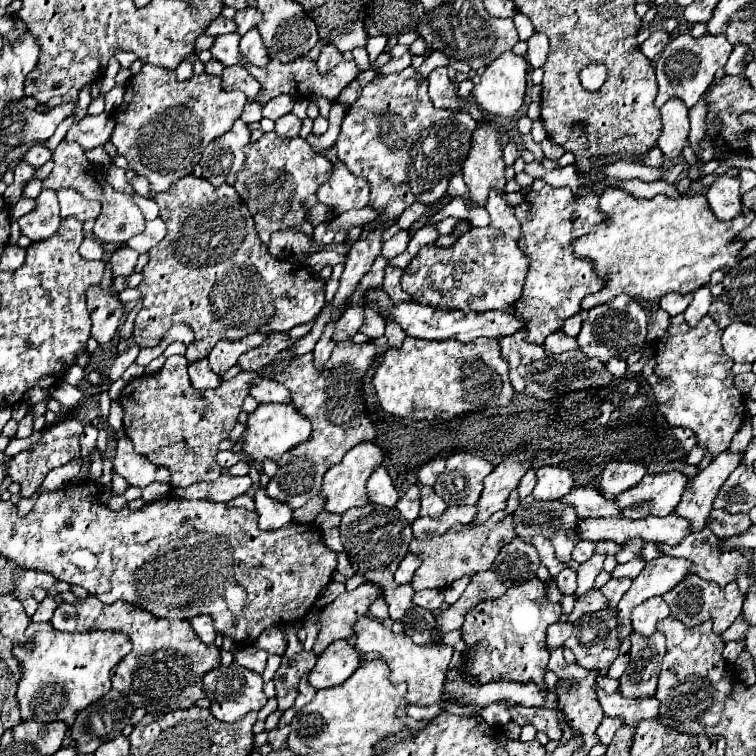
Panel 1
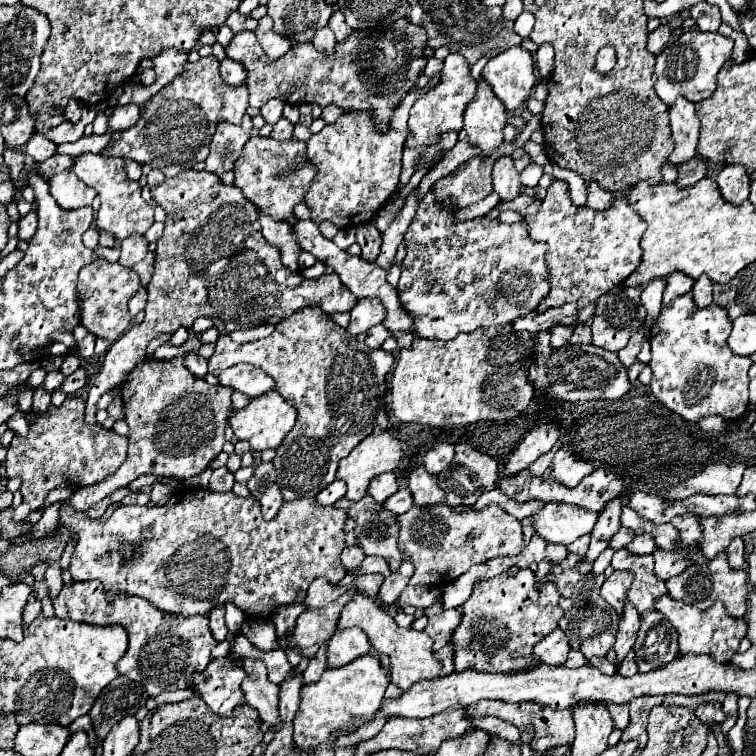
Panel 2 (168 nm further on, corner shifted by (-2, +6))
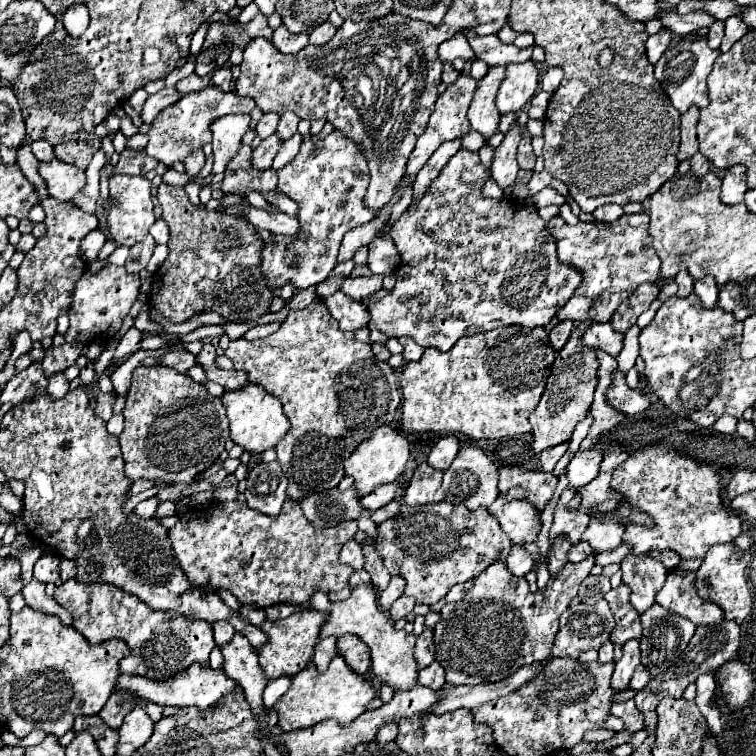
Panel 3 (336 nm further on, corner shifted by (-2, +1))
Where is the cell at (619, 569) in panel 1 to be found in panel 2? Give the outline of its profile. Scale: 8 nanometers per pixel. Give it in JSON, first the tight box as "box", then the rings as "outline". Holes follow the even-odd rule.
{"box":[652,549,690,581],"outline":[[[656,549],[652,555],[654,555],[654,561],[656,561],[656,575],[662,581],[668,581],[670,577],[680,575],[680,571],[684,571],[684,567],[690,565],[688,557],[668,553],[668,551],[662,551],[662,549]]]}

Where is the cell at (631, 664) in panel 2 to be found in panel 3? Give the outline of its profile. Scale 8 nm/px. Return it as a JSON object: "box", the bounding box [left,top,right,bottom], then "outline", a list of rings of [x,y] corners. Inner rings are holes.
{"box":[630,666,650,690],"outline":[[[638,666],[636,672],[634,672],[634,676],[632,676],[632,680],[630,680],[630,686],[632,686],[634,690],[640,690],[640,688],[644,688],[644,686],[648,684],[648,680],[650,680],[648,670],[646,670],[644,666]]]}

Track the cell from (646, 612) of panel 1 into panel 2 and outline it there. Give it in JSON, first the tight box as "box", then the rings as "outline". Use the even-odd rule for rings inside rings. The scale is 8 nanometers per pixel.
{"box":[610,549,666,613],"outline":[[[620,549],[614,553],[610,565],[614,570],[634,573],[634,583],[630,587],[628,599],[638,613],[652,611],[656,597],[662,597],[666,593],[666,583],[654,575],[652,555],[634,555],[626,549]]]}

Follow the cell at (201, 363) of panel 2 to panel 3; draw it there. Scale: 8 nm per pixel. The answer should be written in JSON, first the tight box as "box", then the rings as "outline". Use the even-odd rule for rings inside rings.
{"box":[158,350,196,372],"outline":[[[174,350],[174,352],[168,352],[162,358],[158,358],[158,362],[166,364],[166,366],[172,366],[180,372],[188,372],[196,364],[196,356],[190,354],[188,350]]]}

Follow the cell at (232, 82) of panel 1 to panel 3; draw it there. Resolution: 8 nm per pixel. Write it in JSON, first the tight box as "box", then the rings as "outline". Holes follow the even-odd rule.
{"box":[212,68,232,92],"outline":[[[220,68],[220,70],[216,70],[214,76],[212,76],[212,84],[216,84],[216,86],[220,86],[222,90],[230,92],[230,90],[232,90],[232,72],[230,72],[230,68]]]}

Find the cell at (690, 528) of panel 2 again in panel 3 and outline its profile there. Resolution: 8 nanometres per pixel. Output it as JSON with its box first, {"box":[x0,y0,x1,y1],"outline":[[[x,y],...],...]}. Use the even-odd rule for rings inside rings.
{"box":[648,550,680,570],"outline":[[[670,550],[650,552],[648,556],[650,556],[650,558],[654,558],[654,560],[658,560],[658,562],[662,562],[662,566],[664,566],[666,570],[674,570],[674,568],[676,568],[676,564],[680,562],[680,556],[678,556],[676,552],[670,552]]]}

